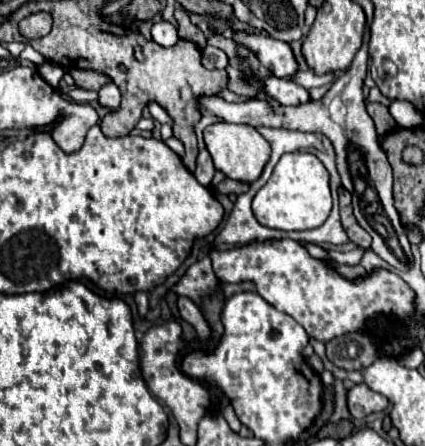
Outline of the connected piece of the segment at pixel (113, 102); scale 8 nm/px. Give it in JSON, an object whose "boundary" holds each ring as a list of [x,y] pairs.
{"boundary":[[[112,81],[102,85],[98,95],[100,95],[100,99],[98,99],[100,105],[104,105],[108,109],[118,109],[120,107],[120,91]]]}

